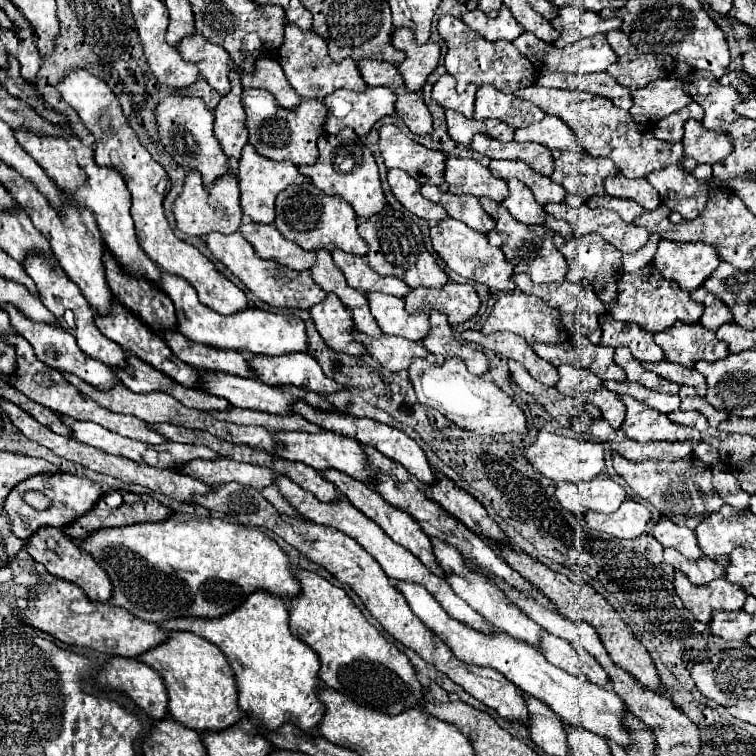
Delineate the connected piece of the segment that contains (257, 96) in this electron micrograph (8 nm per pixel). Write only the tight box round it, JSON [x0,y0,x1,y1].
[242,88,326,166]

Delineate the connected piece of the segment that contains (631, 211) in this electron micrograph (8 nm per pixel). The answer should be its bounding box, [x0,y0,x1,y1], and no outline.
[588,194,644,222]

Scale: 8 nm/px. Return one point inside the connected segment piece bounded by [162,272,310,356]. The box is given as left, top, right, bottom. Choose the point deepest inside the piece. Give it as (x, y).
(254, 330)

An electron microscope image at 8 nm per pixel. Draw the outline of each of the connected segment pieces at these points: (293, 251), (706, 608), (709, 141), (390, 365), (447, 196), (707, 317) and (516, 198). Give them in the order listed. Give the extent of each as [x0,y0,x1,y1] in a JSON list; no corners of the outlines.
[[238,220,316,270],[674,572,746,624],[684,120,732,164],[352,330,430,370],[420,184,494,234],[700,294,732,330],[502,178,572,238]]

